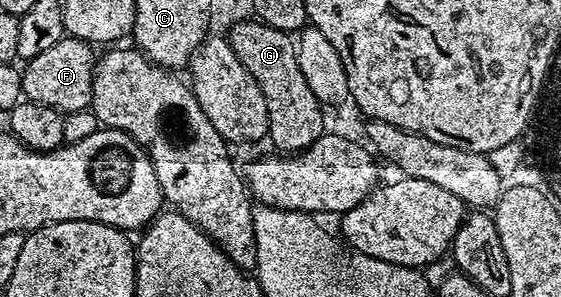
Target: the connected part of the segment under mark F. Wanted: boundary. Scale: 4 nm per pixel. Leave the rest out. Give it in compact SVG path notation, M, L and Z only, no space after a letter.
M63 36L52 48L29 59L22 70L22 93L29 101L55 106L63 115L87 109L92 100L92 84L96 65L95 47L78 38Z

